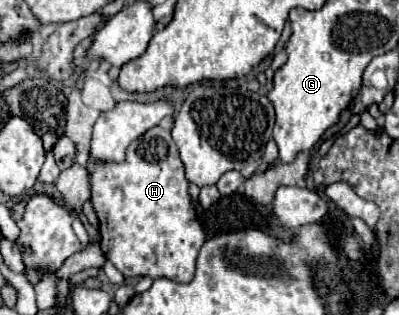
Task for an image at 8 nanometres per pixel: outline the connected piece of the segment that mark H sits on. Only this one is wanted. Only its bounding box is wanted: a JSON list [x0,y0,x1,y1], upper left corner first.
[90,127,206,283]

